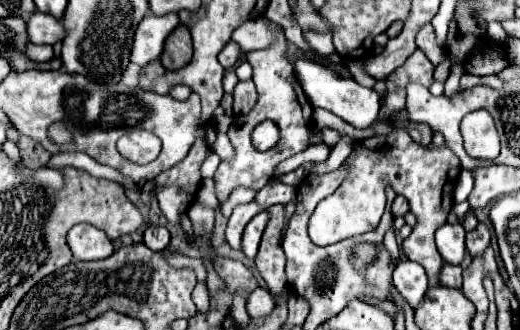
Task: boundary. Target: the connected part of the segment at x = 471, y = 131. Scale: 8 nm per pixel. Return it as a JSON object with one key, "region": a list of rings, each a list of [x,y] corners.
{"region":[[[483,110],[469,112],[469,116],[461,120],[461,134],[469,156],[493,160],[499,154],[499,136],[493,118],[487,112]]]}

